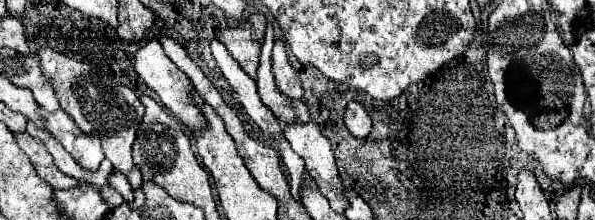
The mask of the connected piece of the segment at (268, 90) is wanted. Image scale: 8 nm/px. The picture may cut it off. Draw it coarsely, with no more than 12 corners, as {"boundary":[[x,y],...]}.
{"boundary":[[267,24],[257,72],[261,102],[285,124],[307,124],[301,100],[287,100],[271,72],[273,28]]}

